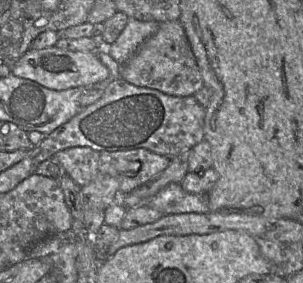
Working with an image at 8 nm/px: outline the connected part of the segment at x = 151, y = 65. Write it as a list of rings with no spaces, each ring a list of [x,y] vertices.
[[[179,21],[162,22],[158,31],[148,38],[136,53],[120,67],[120,77],[138,87],[148,87],[170,96],[188,97],[204,87],[204,81]]]

